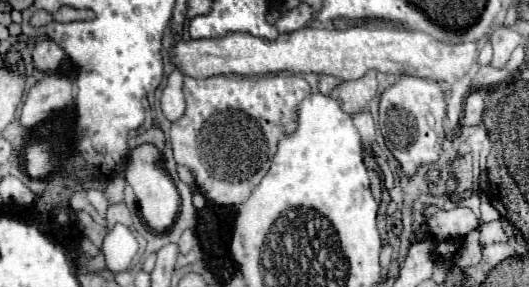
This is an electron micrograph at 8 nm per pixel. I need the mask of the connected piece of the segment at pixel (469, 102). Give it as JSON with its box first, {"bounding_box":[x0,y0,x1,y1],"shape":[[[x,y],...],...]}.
{"bounding_box":[461,89,487,125],"shape":[[[479,89],[479,91],[469,93],[469,97],[465,99],[465,117],[461,121],[463,125],[481,123],[483,111],[485,111],[485,95],[487,95],[485,89]]]}

